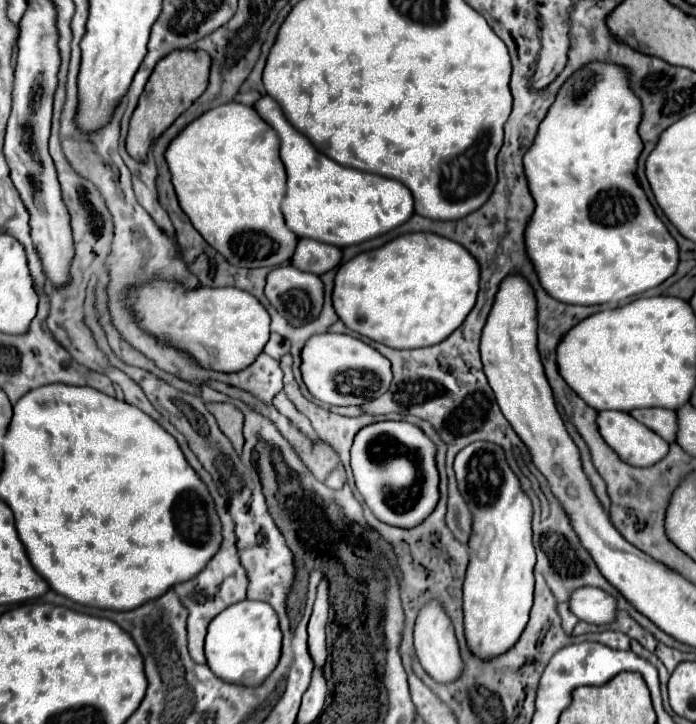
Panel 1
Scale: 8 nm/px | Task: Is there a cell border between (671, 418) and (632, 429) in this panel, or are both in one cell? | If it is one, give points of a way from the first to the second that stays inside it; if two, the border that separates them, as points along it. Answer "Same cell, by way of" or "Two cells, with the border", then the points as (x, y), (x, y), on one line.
Two cells, with the border (631, 413), (636, 420), (645, 424), (650, 430), (656, 432), (658, 436), (661, 436), (671, 445)

